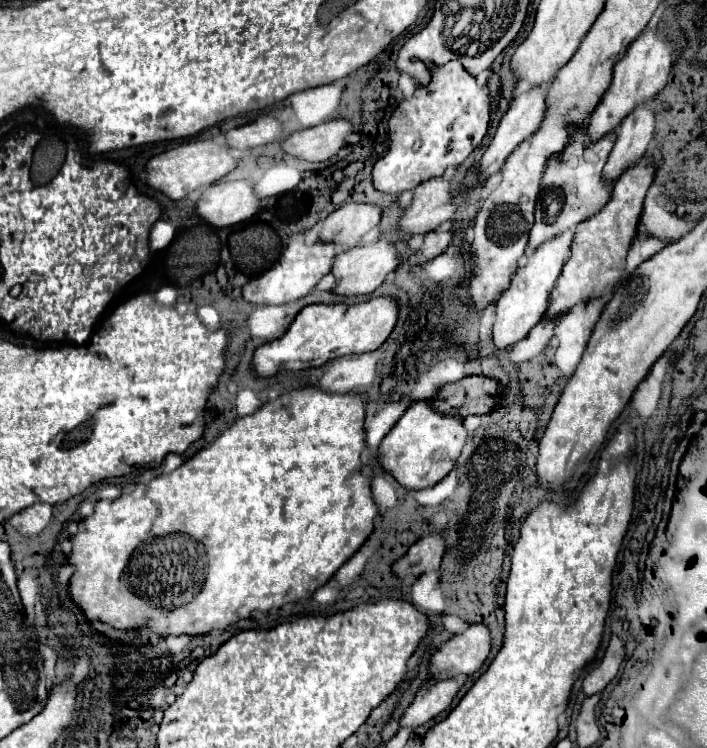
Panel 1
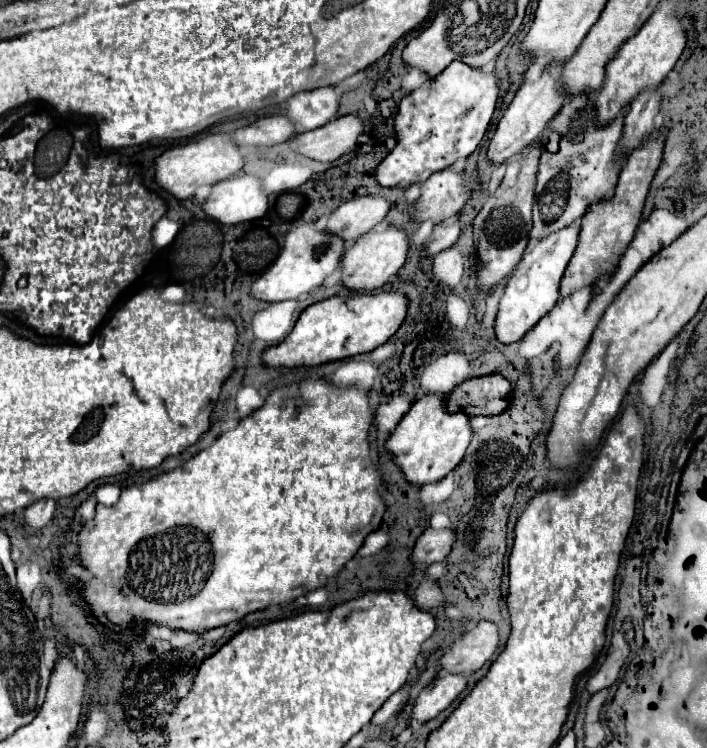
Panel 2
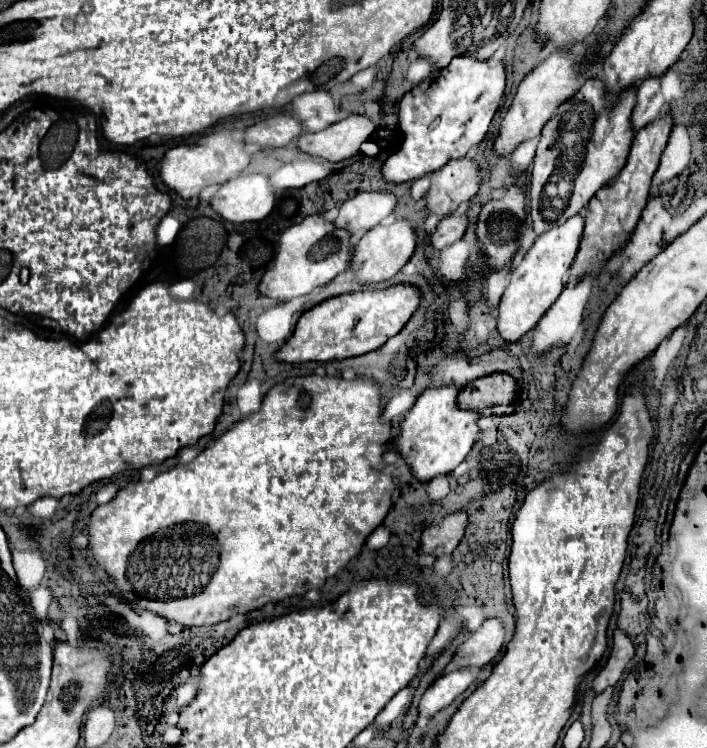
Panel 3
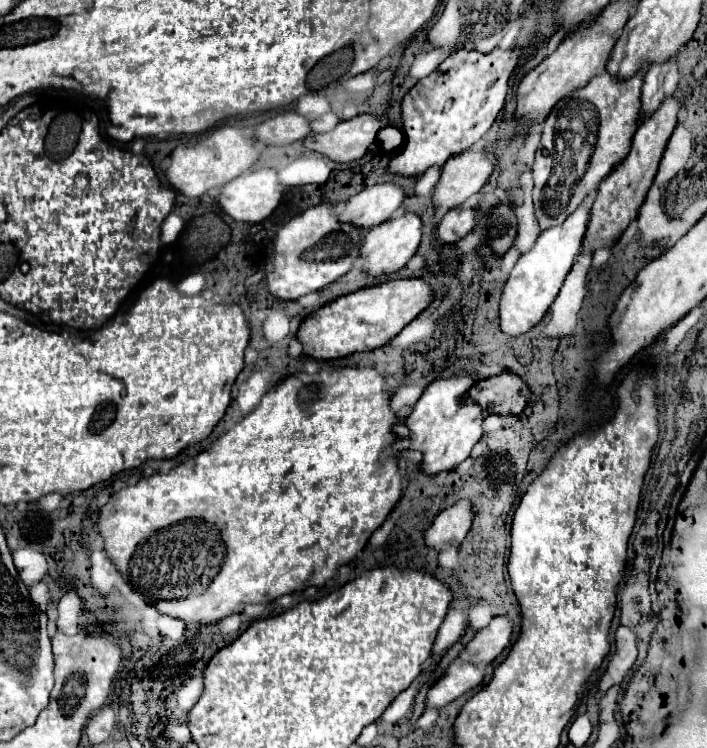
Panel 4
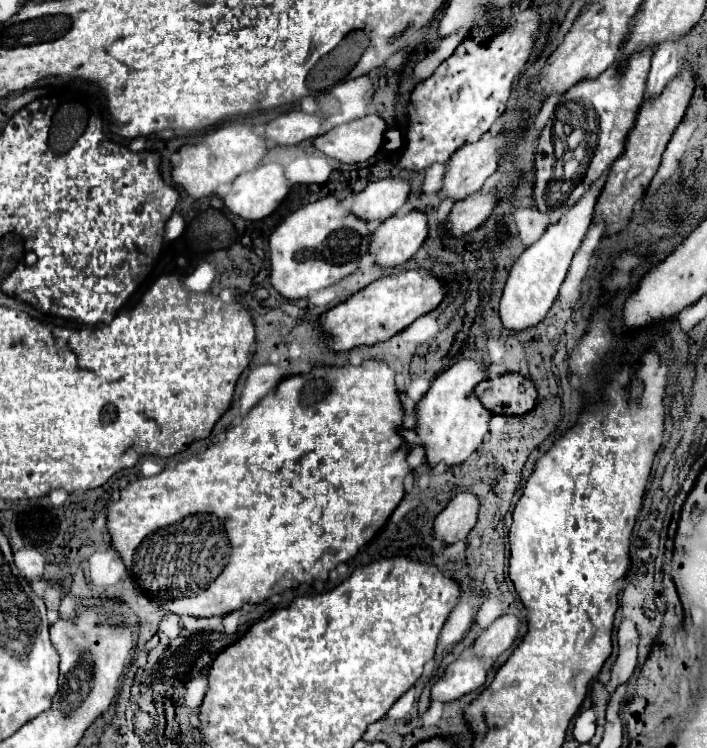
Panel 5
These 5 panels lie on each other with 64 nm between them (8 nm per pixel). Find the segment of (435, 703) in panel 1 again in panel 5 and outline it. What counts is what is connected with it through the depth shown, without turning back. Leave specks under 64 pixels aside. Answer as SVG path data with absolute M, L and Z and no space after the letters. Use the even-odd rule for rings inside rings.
M470 656L454 660L444 676L432 686L432 700L434 702L452 702L472 690L482 688L486 682L486 668L484 660Z

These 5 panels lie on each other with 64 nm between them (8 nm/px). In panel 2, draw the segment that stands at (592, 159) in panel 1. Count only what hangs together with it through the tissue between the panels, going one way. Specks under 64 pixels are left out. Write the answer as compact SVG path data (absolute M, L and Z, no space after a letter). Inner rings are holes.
M588 96L570 98L558 116L548 124L550 130L562 134L560 150L556 154L542 152L540 170L536 180L536 202L534 202L534 226L530 230L532 240L540 240L566 224L580 220L586 210L602 200L614 196L614 186L622 168L622 158L616 154L622 136L624 116L618 116L604 128L596 128L596 112L588 102Z

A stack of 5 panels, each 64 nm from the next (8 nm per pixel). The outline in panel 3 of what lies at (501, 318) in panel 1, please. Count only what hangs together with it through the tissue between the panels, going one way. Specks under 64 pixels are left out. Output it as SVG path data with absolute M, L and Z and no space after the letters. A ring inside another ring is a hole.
M586 208L578 216L572 216L568 222L564 222L564 226L558 226L538 236L534 246L512 270L510 284L506 286L504 296L500 300L500 308L498 308L500 310L498 334L506 342L518 342L528 330L532 330L538 324L544 312L556 302L556 296L560 296L570 272L570 264L578 252L582 228L584 228L584 214L586 214Z

